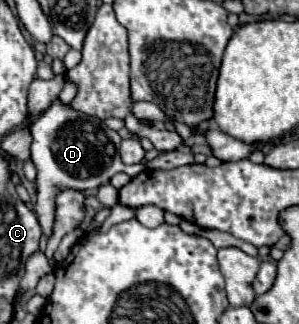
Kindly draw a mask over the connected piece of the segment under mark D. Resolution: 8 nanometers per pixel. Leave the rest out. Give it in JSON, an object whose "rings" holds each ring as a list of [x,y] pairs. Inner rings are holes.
{"rings":[[[55,98],[51,106],[31,122],[31,134],[33,134],[31,160],[37,168],[35,212],[41,230],[47,238],[51,238],[51,228],[55,226],[55,196],[59,196],[63,188],[91,190],[99,188],[101,184],[107,184],[109,178],[117,172],[137,176],[139,172],[145,170],[145,166],[141,164],[127,166],[121,162],[119,158],[121,136],[115,130],[107,128],[105,122],[99,118],[73,110],[59,98]]]}

